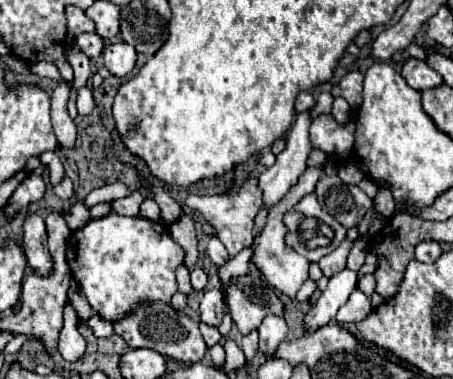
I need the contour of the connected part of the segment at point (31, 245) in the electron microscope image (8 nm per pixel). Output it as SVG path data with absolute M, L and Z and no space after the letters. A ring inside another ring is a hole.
M38 214L26 216L24 224L24 254L34 272L46 276L52 270L52 260L46 246L46 224Z

